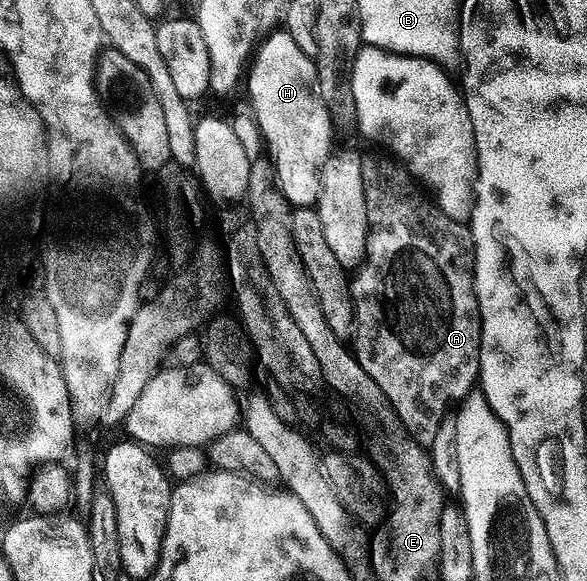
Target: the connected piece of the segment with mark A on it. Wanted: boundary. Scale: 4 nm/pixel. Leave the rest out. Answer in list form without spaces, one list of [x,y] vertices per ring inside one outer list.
[[[362,156],[363,167],[363,191],[367,199],[367,247],[365,259],[357,266],[351,277],[349,294],[353,297],[353,335],[351,348],[357,357],[359,367],[379,383],[379,391],[387,395],[391,407],[397,412],[397,418],[407,427],[412,437],[426,447],[430,447],[435,441],[435,435],[439,434],[442,424],[447,421],[445,412],[449,404],[460,403],[465,400],[468,393],[474,392],[481,376],[481,364],[479,363],[479,351],[481,350],[481,312],[477,306],[477,292],[473,286],[473,230],[463,221],[451,219],[441,210],[436,200],[419,184],[416,177],[409,172],[402,162],[392,156],[368,157]]]

